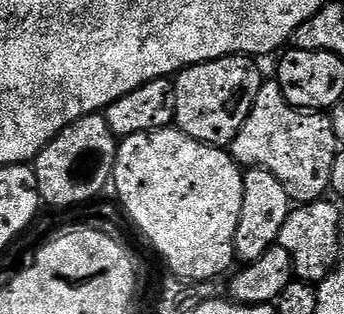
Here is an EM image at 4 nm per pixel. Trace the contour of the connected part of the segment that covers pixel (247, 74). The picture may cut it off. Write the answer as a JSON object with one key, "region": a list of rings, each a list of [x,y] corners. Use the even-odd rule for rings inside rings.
{"region":[[[225,56],[183,68],[173,77],[176,86],[174,124],[193,140],[215,146],[230,145],[236,134],[240,134],[240,126],[250,117],[256,94],[260,94],[264,73],[254,64],[257,63],[249,56]]]}

